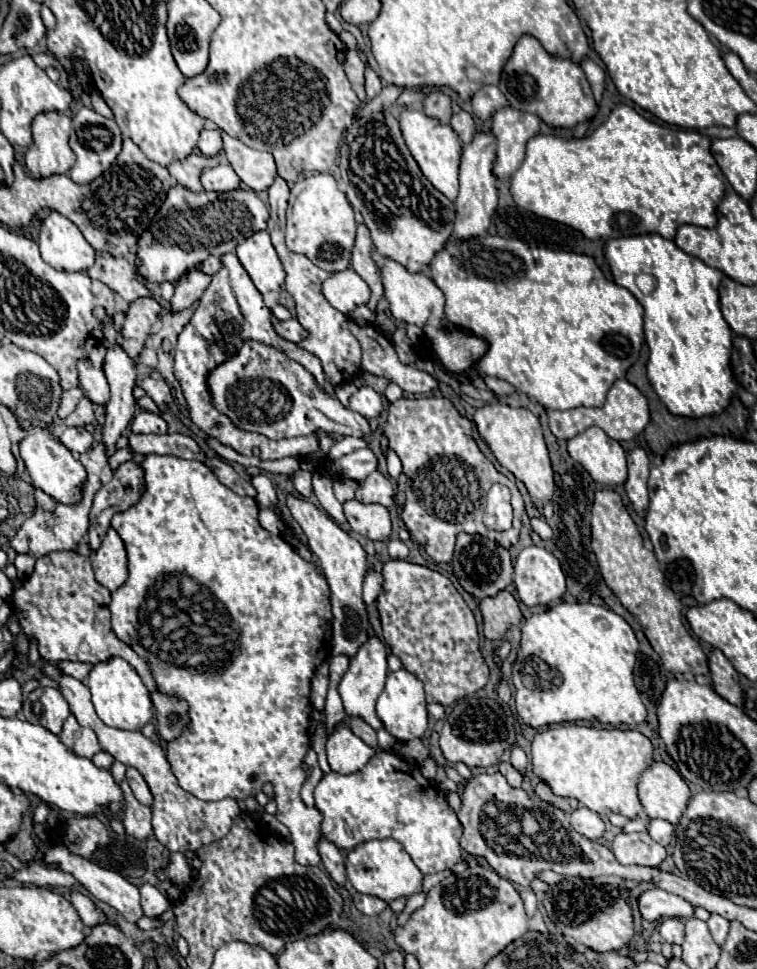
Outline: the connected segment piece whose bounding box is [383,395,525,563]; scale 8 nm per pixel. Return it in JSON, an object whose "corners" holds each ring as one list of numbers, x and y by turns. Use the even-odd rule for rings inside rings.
{"corners":[[423,395,415,399,399,399,387,409,387,423,383,435,389,439,389,449,395,451,403,463,403,473,409,479,409,491,401,519,425,547,427,555,437,563,451,563,455,539,459,533,483,535,501,547,513,547,519,541,521,513,525,509,523,497,513,481,499,473,493,463,479,451,471,437,473,425,469,419,461,417,453,403,441,395],[495,481,507,485,513,493,515,521,511,531,489,533,481,525,481,493,489,489]]}

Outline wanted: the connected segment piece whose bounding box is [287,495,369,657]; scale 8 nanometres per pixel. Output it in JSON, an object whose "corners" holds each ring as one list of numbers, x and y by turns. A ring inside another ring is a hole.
{"corners":[[287,495,287,507,291,511,291,517,299,523,307,537,307,545,313,555,317,555,319,565,323,567,325,579,331,589,331,605,333,605,333,643,331,643,331,655,349,655,365,643,365,637,369,637,369,621,365,603,361,599,361,585,367,573,367,555,357,539,353,539,347,531,343,531,323,509,315,507,303,497]]}

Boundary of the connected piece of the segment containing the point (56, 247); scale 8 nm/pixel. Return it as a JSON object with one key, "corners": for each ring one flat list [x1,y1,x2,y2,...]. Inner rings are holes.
{"corners":[[51,211,39,227,41,257,55,269,87,271,95,261,95,249,87,243,77,225,57,211]]}

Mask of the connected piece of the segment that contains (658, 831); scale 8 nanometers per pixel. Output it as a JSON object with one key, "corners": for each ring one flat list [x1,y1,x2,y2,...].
{"corners":[[653,819,653,821,649,823,647,833,651,835,653,841,657,841,659,845,665,847,665,845,671,843,671,837,673,837,673,825,671,825,669,821,665,821,665,819]]}

